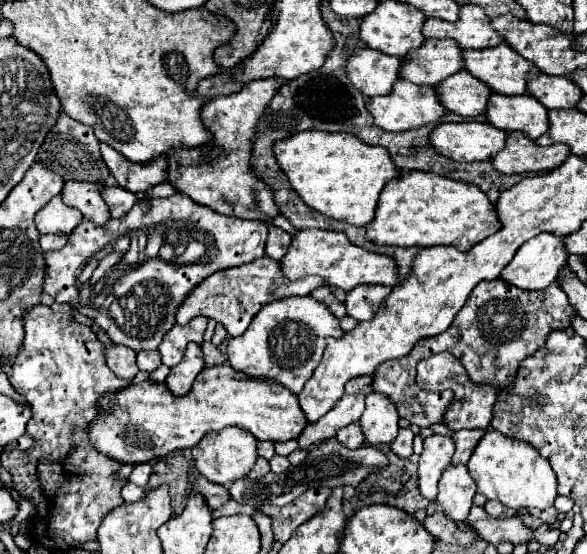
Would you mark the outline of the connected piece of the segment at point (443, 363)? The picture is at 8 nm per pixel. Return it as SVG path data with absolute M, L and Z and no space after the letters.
M437 353L433 357L423 359L417 365L417 385L423 390L441 391L451 389L455 393L455 399L451 401L449 409L445 411L441 423L447 425L451 431L461 431L461 429L487 429L493 417L493 405L497 399L497 389L493 385L477 385L469 379L465 367L459 365L459 361L451 353Z

